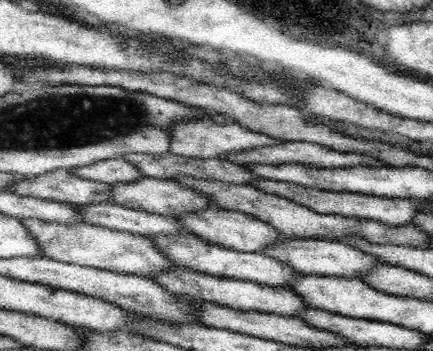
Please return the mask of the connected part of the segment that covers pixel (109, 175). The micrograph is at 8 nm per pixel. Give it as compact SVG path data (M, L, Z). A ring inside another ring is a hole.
M110 158L96 163L75 167L70 170L82 179L98 181L102 184L129 184L143 176L141 171L125 158Z

